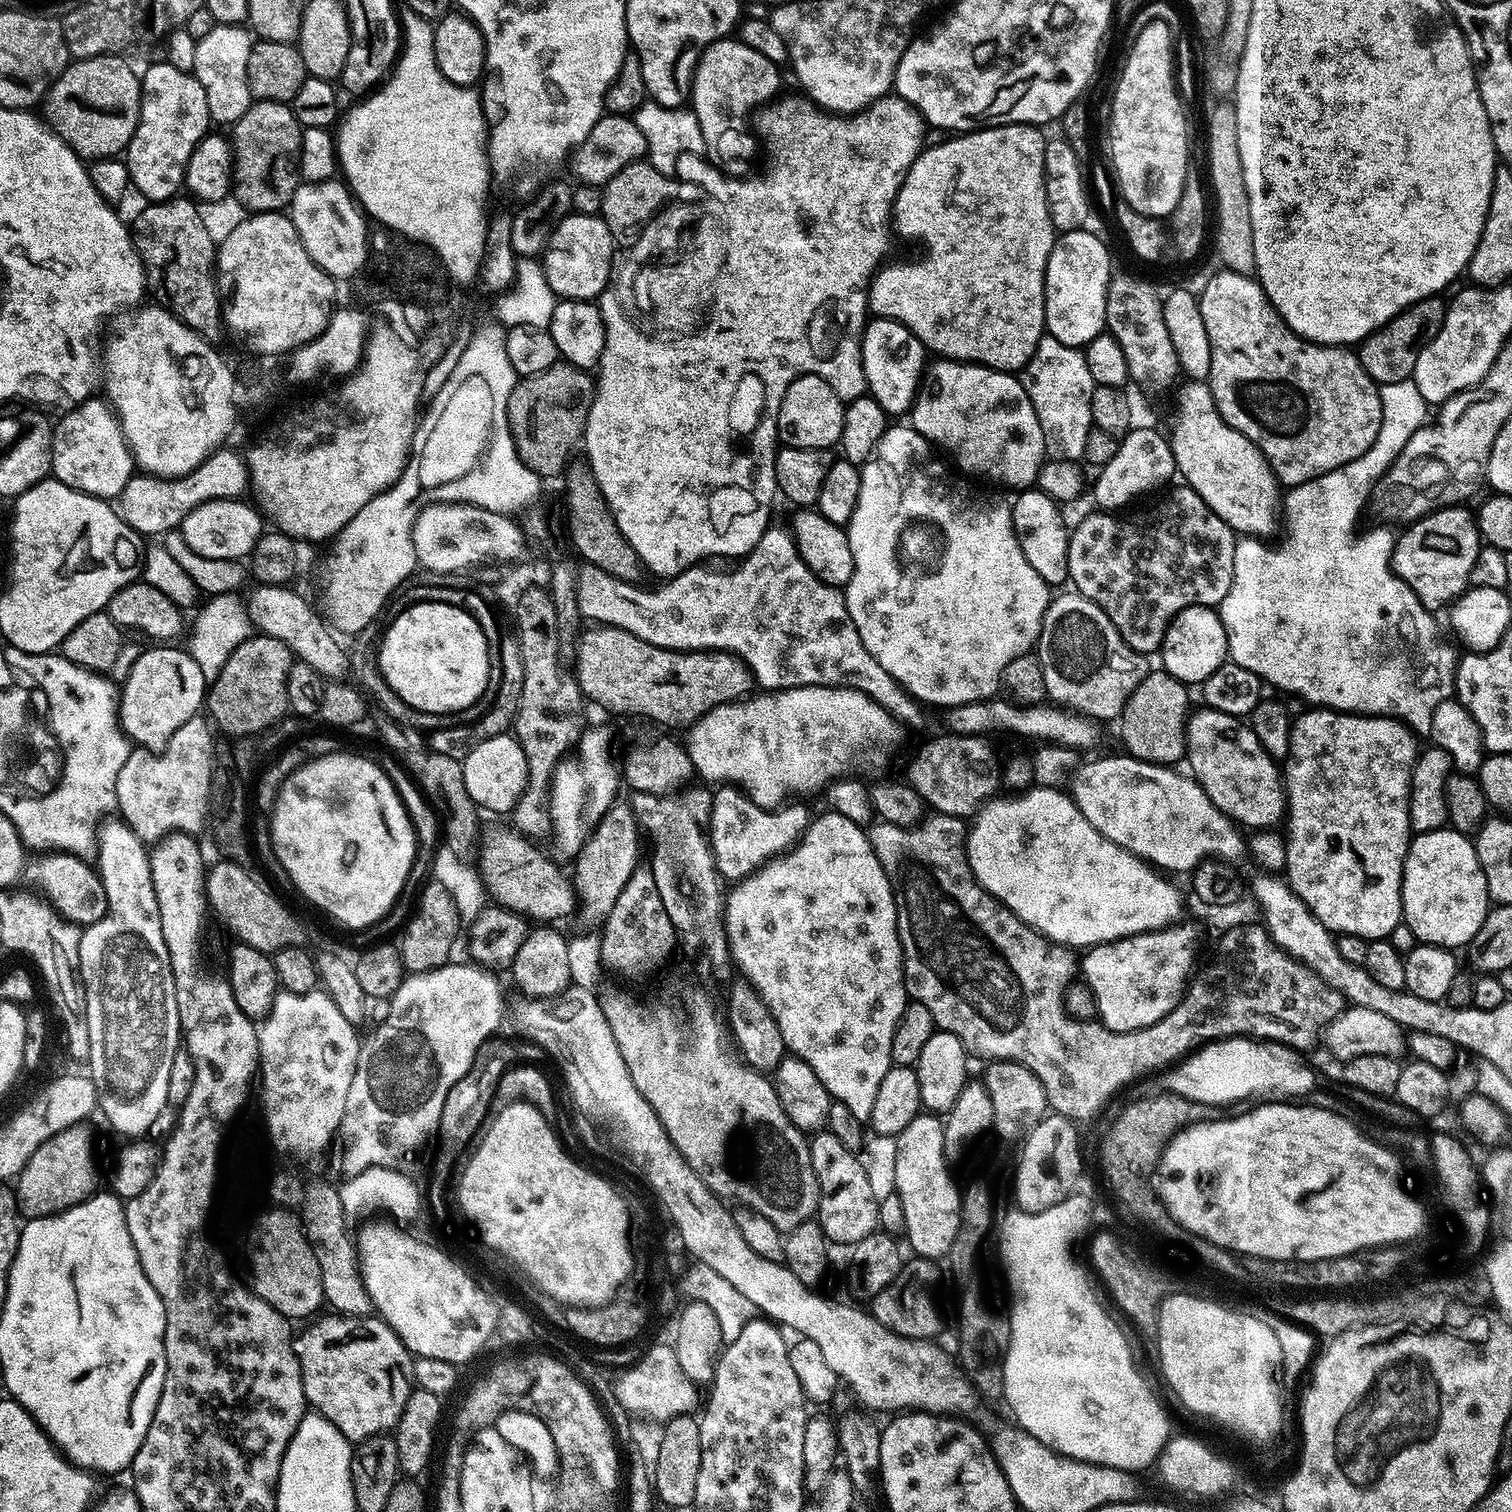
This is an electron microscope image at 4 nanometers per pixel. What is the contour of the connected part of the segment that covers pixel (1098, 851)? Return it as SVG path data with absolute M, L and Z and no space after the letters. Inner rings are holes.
M1034 786L1011 795L1012 798L996 796L984 802L979 811L975 813L974 819L971 821L973 824L970 824L966 832L966 851L970 870L975 874L976 880L981 886L994 899L1004 903L1019 920L1031 926L1035 932L1040 932L1048 940L1053 940L1055 944L1063 944L1073 950L1087 950L1095 948L1097 944L1110 944L1113 940L1125 940L1128 936L1137 936L1143 932L1157 932L1159 928L1175 925L1179 921L1176 919L1184 912L1184 904L1180 901L1179 890L1168 881L1171 879L1157 871L1147 860L1140 859L1122 846L1110 842L1110 838L1106 838L1098 830L1094 830L1094 826L1090 826L1090 822L1086 822L1086 814L1082 814L1082 810L1078 810L1071 795L1060 791L1061 789L1057 787Z

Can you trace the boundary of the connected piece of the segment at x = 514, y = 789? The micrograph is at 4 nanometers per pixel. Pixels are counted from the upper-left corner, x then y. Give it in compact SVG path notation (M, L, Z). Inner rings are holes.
M505 734L480 740L462 757L466 792L477 808L488 812L511 813L528 784L526 754L515 735Z

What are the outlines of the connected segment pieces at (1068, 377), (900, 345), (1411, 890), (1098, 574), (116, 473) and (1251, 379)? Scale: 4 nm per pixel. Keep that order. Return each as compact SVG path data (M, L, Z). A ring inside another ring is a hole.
M1051 338L1042 339L1018 379L1038 414L1045 453L1053 460L1083 461L1086 434L1090 434L1094 426L1090 410L1094 385L1083 351Z
M872 318L867 321L860 341L860 367L866 374L868 392L888 413L889 417L900 418L909 411L920 387L920 378L926 367L926 349L914 333L897 320Z
M1451 826L1413 835L1404 859L1400 897L1403 923L1410 926L1419 943L1436 944L1449 950L1460 950L1471 944L1474 934L1478 934L1482 922L1490 911L1486 874L1482 874L1475 843L1465 833L1457 832Z
M1179 487L1174 489L1153 512L1148 512L1145 516L1138 517L1137 520L1119 520L1120 516L1111 511L1093 510L1094 512L1090 513L1077 528L1071 529L1068 537L1068 580L1071 587L1080 595L1090 598L1090 602L1094 602L1103 610L1106 618L1110 618L1110 622L1114 622L1114 630L1118 630L1118 634L1122 634L1122 638L1135 652L1159 653L1160 643L1163 642L1166 630L1173 618L1182 610L1195 604L1200 604L1203 608L1216 608L1222 602L1222 598L1226 598L1226 594L1230 590L1230 582L1234 578L1237 533L1233 532L1232 527L1226 522L1222 522L1222 518L1218 518L1218 514L1214 514L1214 510L1210 510L1210 506L1206 506L1206 502L1202 502L1202 498L1192 488Z
M96 399L83 400L76 407L67 409L60 421L55 421L51 475L76 491L111 501L119 497L126 482L130 482L134 475L134 461L112 405L107 399Z
M1220 270L1217 276L1212 276L1205 282L1204 289L1199 289L1198 299L1202 310L1202 322L1206 322L1206 335L1210 337L1210 374L1206 383L1212 392L1218 414L1222 414L1225 422L1234 430L1238 430L1238 434L1250 438L1250 442L1254 442L1254 446L1262 450L1277 481L1285 489L1296 488L1302 482L1310 482L1322 474L1330 474L1330 470L1338 470L1338 466L1346 466L1346 462L1354 462L1354 458L1362 458L1362 454L1366 454L1366 450L1374 446L1374 438L1378 438L1384 413L1380 385L1372 381L1366 370L1362 370L1359 355L1351 347L1316 344L1312 340L1305 340L1276 313L1276 307L1269 302L1259 283L1252 276Z

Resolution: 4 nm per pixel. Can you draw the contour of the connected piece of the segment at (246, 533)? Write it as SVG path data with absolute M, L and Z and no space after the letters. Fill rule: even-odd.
M243 499L202 502L180 524L179 530L194 553L204 558L243 561L251 557L258 538L266 531L266 520Z

